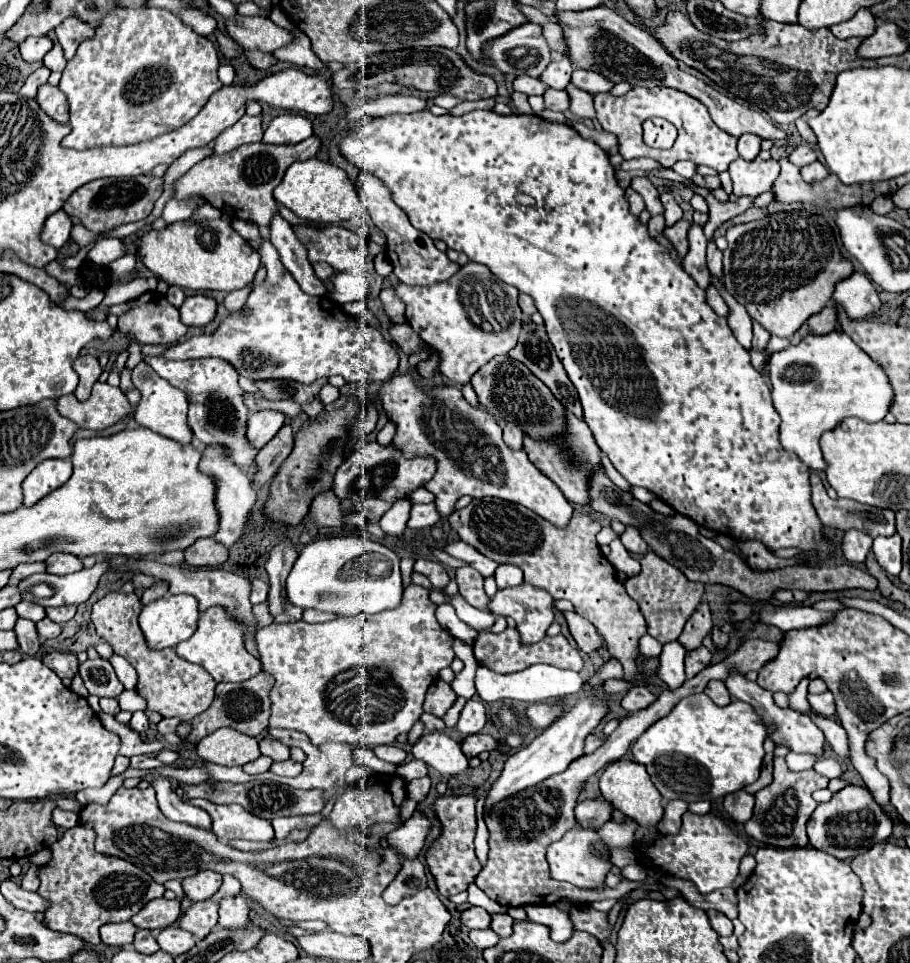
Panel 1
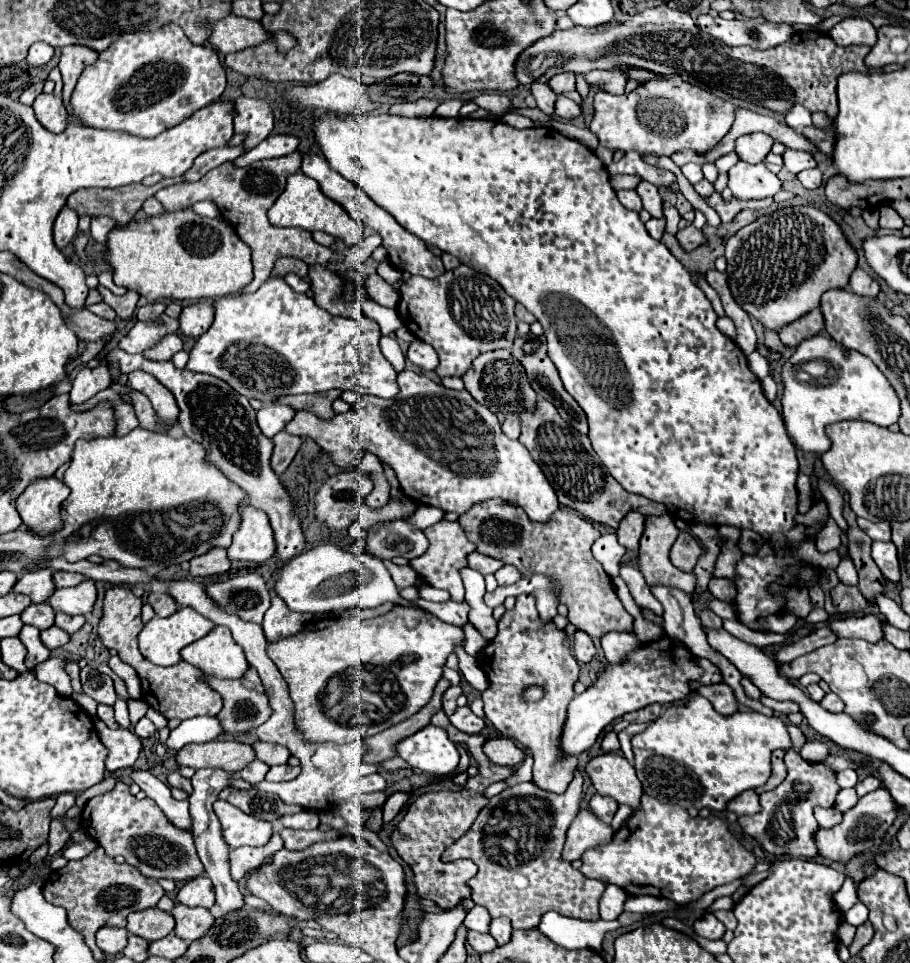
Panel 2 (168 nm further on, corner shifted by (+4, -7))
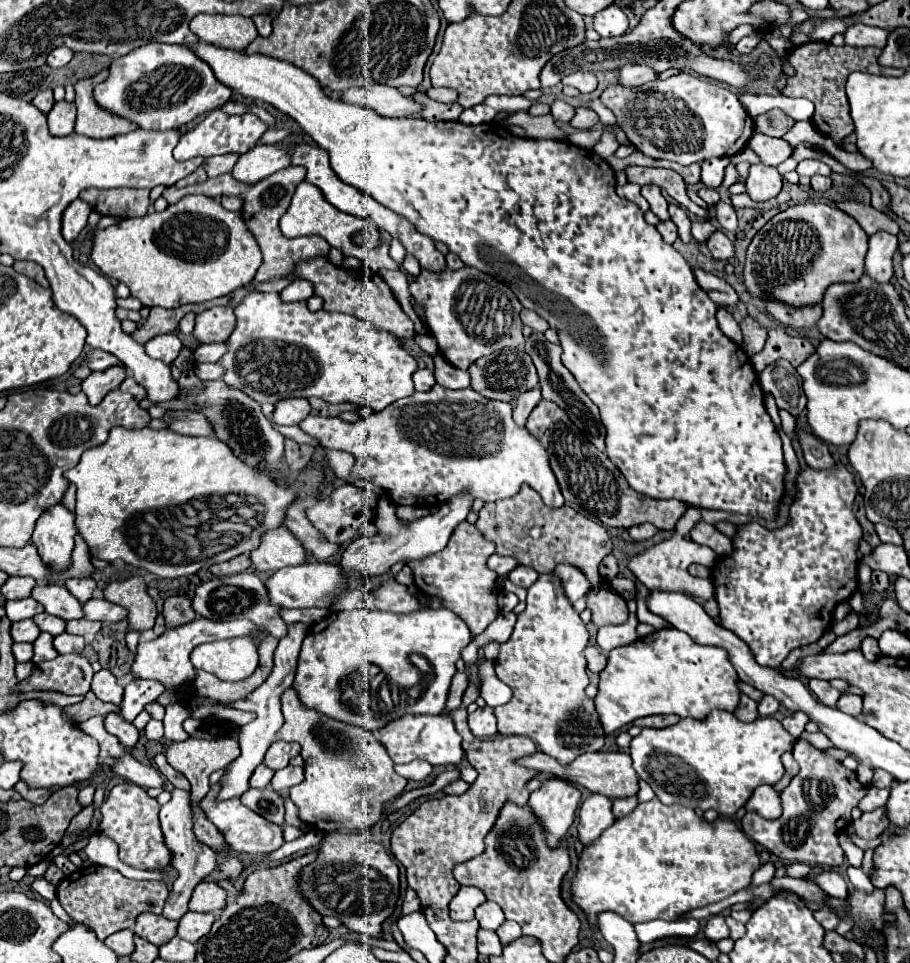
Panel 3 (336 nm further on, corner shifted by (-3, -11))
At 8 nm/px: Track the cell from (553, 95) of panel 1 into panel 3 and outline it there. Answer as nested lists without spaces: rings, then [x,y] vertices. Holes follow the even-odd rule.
[[[577,108],[575,116],[573,116],[573,120],[569,124],[573,128],[577,128],[577,130],[589,130],[589,128],[597,126],[597,122],[599,122],[599,116],[593,110],[589,110],[589,108]]]

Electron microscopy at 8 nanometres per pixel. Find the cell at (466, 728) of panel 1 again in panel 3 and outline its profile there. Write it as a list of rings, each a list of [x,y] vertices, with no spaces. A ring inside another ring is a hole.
[[[491,706],[477,708],[473,714],[469,714],[469,728],[477,738],[489,738],[497,734],[495,726],[495,714]]]

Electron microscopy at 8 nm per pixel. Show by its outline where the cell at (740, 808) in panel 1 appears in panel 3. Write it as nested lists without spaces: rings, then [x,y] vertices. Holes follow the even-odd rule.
[[[759,786],[751,794],[749,802],[745,804],[747,810],[761,814],[763,818],[779,818],[783,808],[781,808],[781,798],[779,792],[773,786]]]

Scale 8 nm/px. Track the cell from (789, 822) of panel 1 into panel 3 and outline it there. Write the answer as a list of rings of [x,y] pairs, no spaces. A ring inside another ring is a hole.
[[[797,740],[793,756],[801,766],[801,772],[781,792],[783,814],[777,820],[767,820],[755,812],[747,812],[741,820],[745,834],[765,846],[769,852],[789,862],[803,862],[811,866],[841,866],[845,854],[839,846],[837,834],[849,826],[851,810],[867,794],[869,786],[857,780],[857,774],[845,768],[839,760],[827,756],[823,750],[813,748],[807,740]]]

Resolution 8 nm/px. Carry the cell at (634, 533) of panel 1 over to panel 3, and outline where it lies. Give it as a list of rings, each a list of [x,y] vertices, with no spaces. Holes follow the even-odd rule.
[[[639,524],[639,526],[629,528],[629,534],[631,534],[633,540],[641,542],[641,540],[649,540],[649,538],[653,538],[653,536],[657,534],[657,528],[655,528],[653,524]]]

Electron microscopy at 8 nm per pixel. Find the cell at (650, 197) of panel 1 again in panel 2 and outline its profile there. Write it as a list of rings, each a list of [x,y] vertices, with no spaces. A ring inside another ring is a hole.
[[[640,182],[636,186],[636,192],[644,204],[644,210],[648,210],[652,218],[662,218],[662,200],[658,196],[658,188],[650,182]]]

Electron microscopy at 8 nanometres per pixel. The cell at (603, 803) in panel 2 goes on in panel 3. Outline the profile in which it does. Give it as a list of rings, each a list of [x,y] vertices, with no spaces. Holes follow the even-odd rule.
[[[631,796],[631,798],[619,798],[619,800],[613,800],[613,812],[617,818],[623,818],[627,816],[635,806],[637,806],[637,796]]]

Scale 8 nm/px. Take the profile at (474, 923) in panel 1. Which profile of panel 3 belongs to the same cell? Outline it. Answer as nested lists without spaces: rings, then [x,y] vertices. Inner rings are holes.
[[[483,902],[481,906],[477,906],[475,918],[479,920],[479,926],[485,930],[497,930],[505,922],[503,910],[495,902]]]

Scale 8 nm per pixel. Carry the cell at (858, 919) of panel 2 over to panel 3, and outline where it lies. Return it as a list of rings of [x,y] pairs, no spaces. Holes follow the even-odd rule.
[[[850,866],[847,869],[847,875],[854,887],[859,887],[859,889],[862,889],[865,892],[872,892],[875,889],[868,876],[860,867],[856,868]]]

